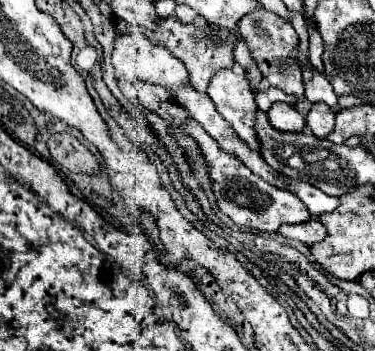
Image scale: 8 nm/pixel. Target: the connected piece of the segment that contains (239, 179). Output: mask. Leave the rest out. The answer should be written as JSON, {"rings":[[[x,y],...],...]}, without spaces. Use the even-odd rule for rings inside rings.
{"rings":[[[195,120],[185,122],[185,132],[189,136],[193,136],[203,150],[203,156],[209,164],[209,176],[213,180],[213,192],[215,192],[221,212],[227,214],[237,226],[275,232],[281,224],[301,224],[311,218],[309,208],[305,208],[305,204],[301,204],[301,200],[297,200],[297,196],[293,196],[287,190],[279,190],[279,188],[267,184],[265,180],[261,180],[257,174],[249,172],[249,168],[241,160],[237,160],[233,154],[221,150],[219,144]]]}

